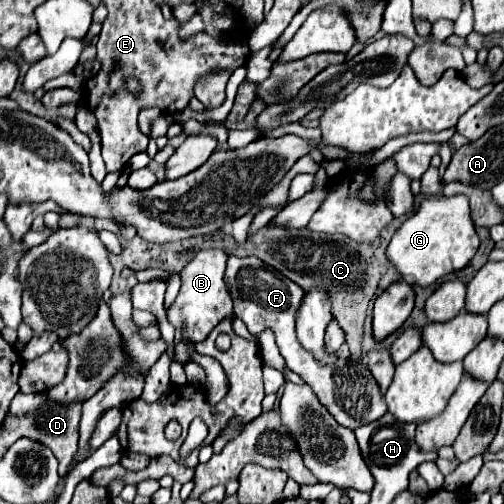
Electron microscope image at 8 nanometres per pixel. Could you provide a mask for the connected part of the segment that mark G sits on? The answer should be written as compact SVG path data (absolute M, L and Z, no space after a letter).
M465 195L425 197L419 209L395 231L387 257L411 285L429 287L439 277L463 269L479 249L479 237L471 219L469 199Z

